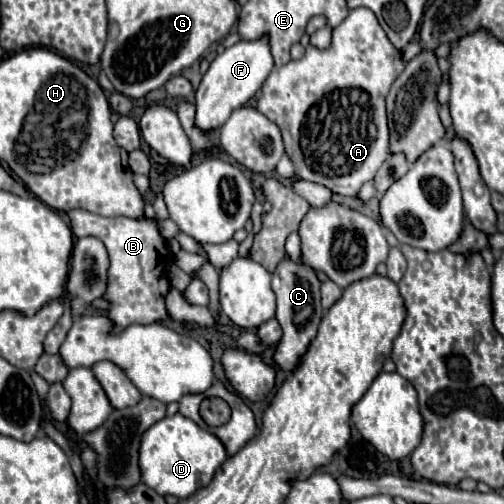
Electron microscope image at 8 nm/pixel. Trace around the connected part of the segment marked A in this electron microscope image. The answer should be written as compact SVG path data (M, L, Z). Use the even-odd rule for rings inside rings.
M358 7L350 11L348 19L334 27L332 45L328 49L320 51L308 45L302 59L272 69L262 85L258 111L280 127L286 153L292 159L294 171L300 179L320 183L340 195L358 195L360 187L366 181L374 179L374 173L390 155L386 95L398 73L404 71L404 67L406 61L402 59L402 53L390 43L376 15L366 7Z

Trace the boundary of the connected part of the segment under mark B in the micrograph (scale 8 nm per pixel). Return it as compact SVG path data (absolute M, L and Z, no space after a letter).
M72 209L68 213L70 219L70 227L72 233L78 237L98 237L102 239L102 243L108 249L110 255L110 271L108 271L108 291L106 291L106 299L110 301L110 309L108 309L108 317L116 323L116 329L124 329L132 323L152 323L152 321L160 321L160 319L168 319L166 313L166 305L164 305L164 297L170 289L170 281L166 277L166 271L154 271L158 265L162 269L162 265L172 261L172 255L166 247L166 239L160 235L156 221L152 219L130 219L130 217L102 217L84 209Z

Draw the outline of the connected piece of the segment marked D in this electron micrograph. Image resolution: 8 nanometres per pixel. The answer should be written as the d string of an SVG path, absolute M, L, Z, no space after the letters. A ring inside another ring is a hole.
M176 413L156 421L148 431L144 431L138 457L140 477L142 483L160 495L176 495L186 499L212 481L216 469L226 461L226 457L226 449L216 435L192 423L192 419Z

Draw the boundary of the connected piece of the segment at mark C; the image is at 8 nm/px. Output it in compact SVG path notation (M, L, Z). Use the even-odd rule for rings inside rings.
M288 257L282 259L282 263L276 267L272 273L272 289L278 299L276 307L276 319L282 327L282 337L276 345L276 351L272 355L274 365L282 371L292 373L302 355L306 353L310 341L316 337L318 323L322 319L322 305L320 305L320 281L316 277L316 271L302 265L302 263L292 263Z

